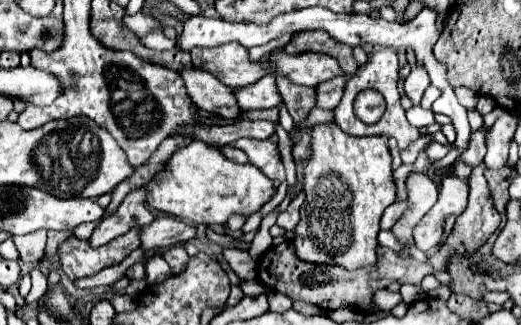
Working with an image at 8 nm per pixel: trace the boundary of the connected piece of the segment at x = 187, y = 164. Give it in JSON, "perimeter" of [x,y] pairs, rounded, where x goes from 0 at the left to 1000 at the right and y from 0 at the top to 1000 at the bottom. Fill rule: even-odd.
{"perimeter":[[[367,437],[340,455],[309,523],[278,566],[282,634],[367,689],[432,689],[440,658],[486,658],[524,597],[524,560],[486,505],[436,492],[413,449]]]}

